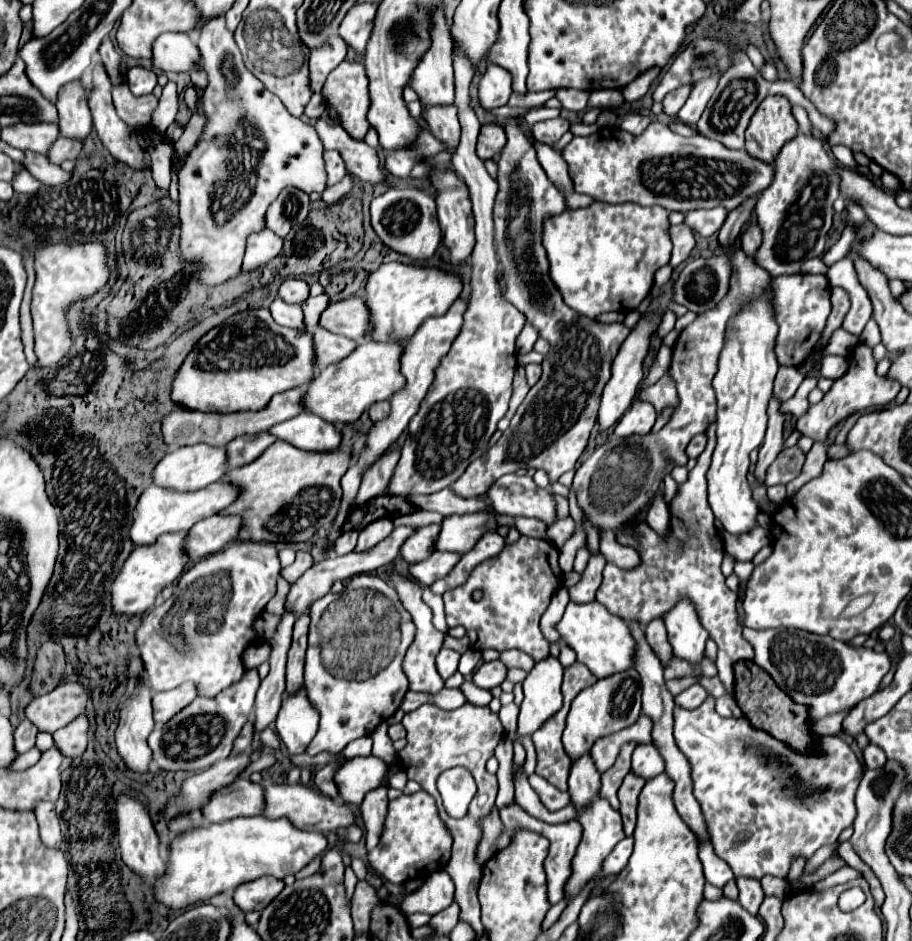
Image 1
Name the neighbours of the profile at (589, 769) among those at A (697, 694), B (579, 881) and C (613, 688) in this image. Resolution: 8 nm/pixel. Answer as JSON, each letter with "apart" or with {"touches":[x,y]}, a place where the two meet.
{"A":"apart","B":{"touches":[588,805]},"C":{"touches":[581,756]}}

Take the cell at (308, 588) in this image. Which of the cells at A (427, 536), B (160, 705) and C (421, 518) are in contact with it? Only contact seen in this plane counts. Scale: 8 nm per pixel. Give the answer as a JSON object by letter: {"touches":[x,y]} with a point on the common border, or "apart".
{"A":{"touches":[406,540]},"B":"apart","C":{"touches":[405,526]}}

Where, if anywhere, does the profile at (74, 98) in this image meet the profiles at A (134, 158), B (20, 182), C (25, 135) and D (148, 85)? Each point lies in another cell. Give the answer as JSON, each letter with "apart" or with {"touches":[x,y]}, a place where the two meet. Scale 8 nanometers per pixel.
{"A":{"touches":[90,111]},"B":"apart","C":{"touches":[58,128]},"D":"apart"}

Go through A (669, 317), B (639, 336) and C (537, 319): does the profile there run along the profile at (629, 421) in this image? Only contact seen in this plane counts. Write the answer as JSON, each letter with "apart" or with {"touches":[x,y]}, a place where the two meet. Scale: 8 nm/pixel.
{"A":"apart","B":{"touches":[626,411]},"C":"apart"}

